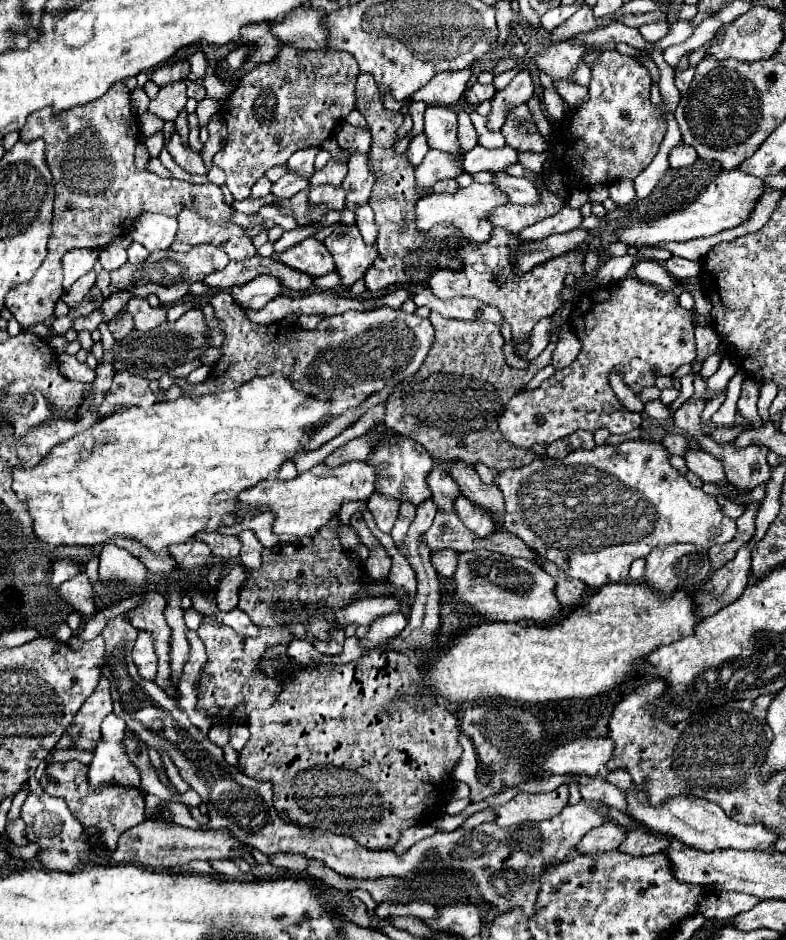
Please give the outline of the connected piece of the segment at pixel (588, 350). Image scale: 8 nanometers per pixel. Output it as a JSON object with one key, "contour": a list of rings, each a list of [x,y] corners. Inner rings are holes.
{"contour":[[[624,278],[616,284],[610,284],[606,288],[584,292],[576,298],[568,326],[580,340],[582,348],[576,360],[564,368],[554,372],[548,380],[542,382],[540,388],[520,392],[510,398],[506,404],[506,410],[500,418],[500,432],[502,436],[516,444],[518,448],[532,448],[534,442],[540,444],[552,444],[560,438],[566,438],[568,434],[576,430],[590,430],[596,432],[600,428],[610,430],[610,434],[626,434],[639,427],[642,423],[641,413],[626,413],[626,407],[616,398],[608,384],[610,372],[620,372],[624,376],[626,386],[640,396],[640,392],[646,386],[654,386],[658,376],[672,376],[682,364],[692,364],[696,360],[696,340],[694,340],[694,324],[692,324],[692,312],[684,310],[678,304],[676,294],[664,292],[654,288],[652,284],[646,284],[638,278]]]}

